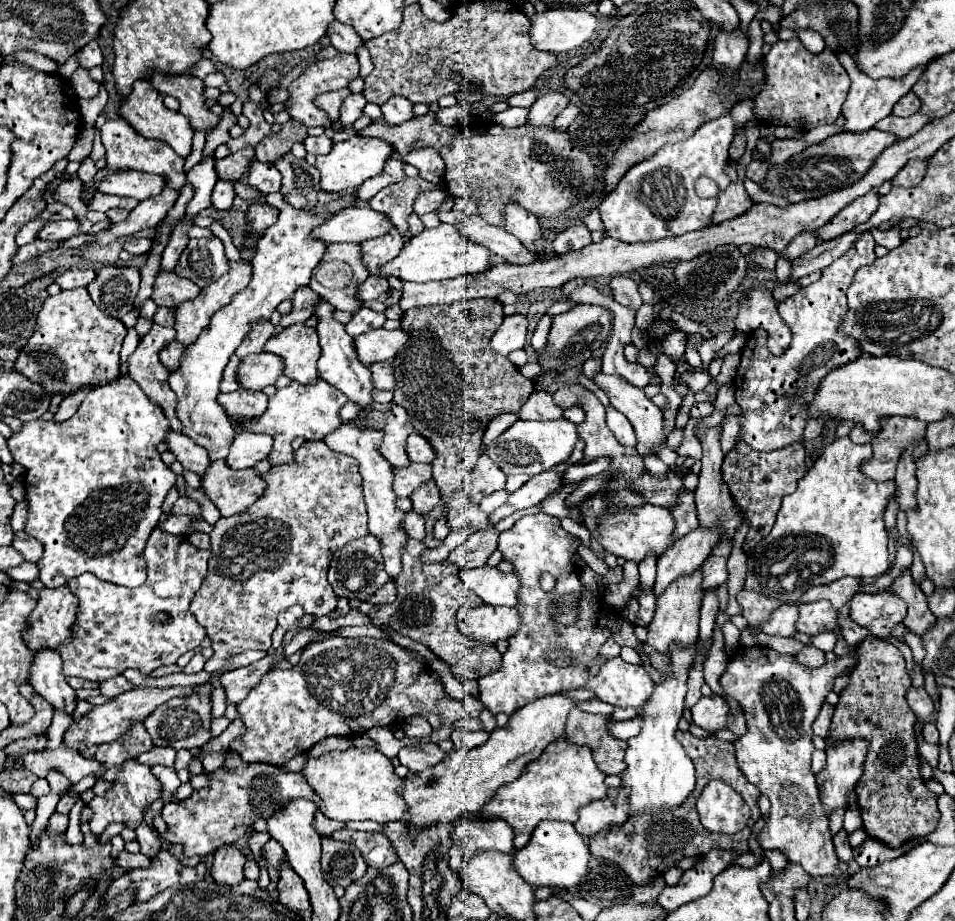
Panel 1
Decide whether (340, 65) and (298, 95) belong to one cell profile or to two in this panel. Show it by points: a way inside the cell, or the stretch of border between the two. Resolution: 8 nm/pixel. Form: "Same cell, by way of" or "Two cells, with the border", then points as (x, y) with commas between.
Same cell, by way of (298, 94)

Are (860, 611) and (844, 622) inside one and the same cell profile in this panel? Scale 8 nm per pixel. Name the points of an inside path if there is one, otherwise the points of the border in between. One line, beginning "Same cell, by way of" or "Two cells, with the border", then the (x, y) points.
Two cells, with the border (849, 616), (855, 624), (867, 628), (873, 636)

